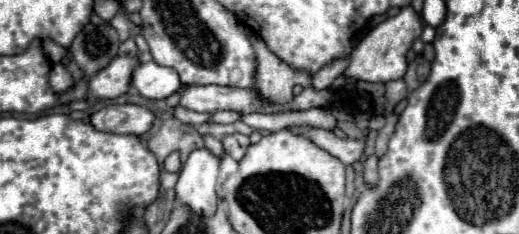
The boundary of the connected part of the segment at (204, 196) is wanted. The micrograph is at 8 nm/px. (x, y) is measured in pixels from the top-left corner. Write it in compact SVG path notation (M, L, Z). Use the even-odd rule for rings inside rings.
M206 147L194 149L180 169L176 199L196 213L202 213L206 217L214 215L220 161L222 157L214 155Z

